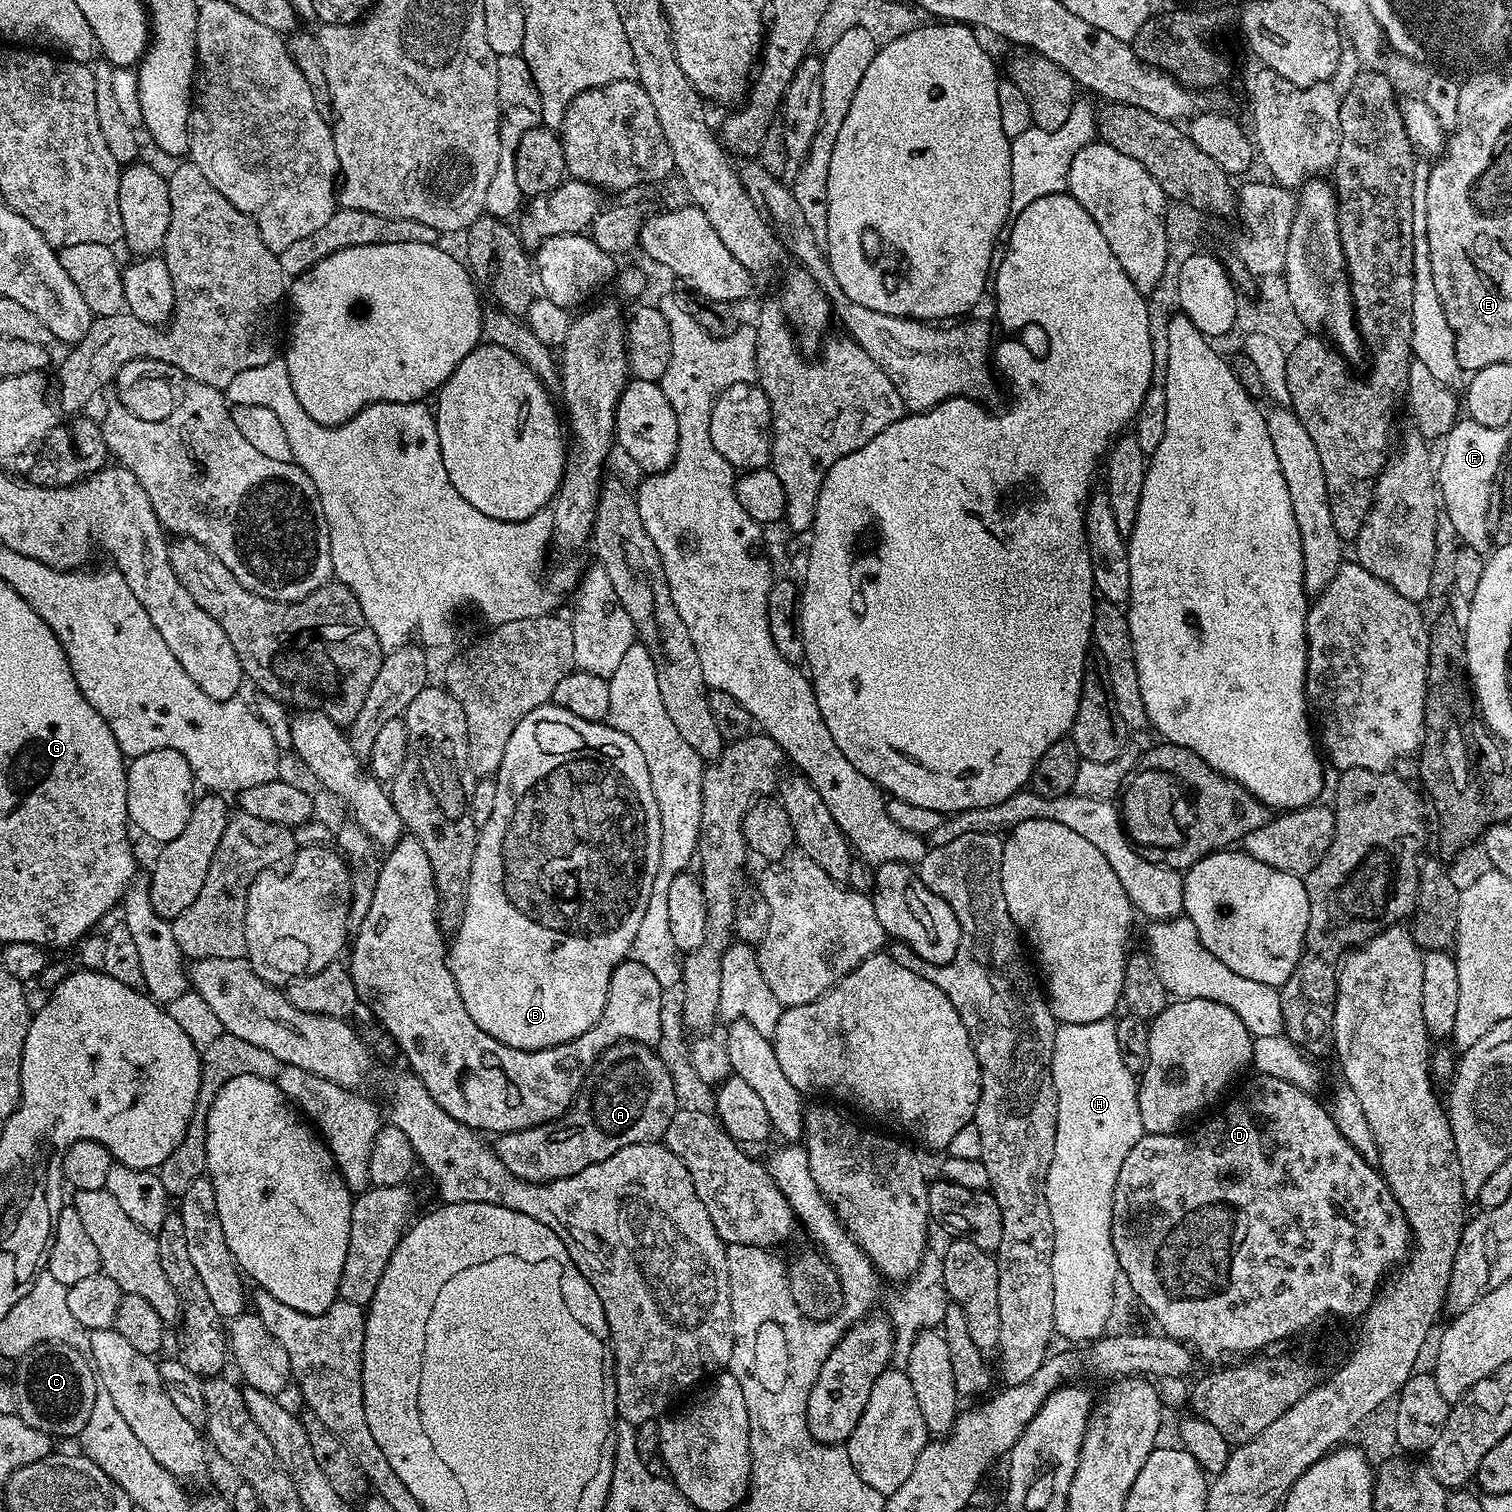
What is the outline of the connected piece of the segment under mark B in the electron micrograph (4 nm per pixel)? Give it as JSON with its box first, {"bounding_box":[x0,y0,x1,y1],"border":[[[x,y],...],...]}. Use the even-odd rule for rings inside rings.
{"bounding_box":[446,702,660,1052],"border":[[[551,702],[530,710],[530,714],[526,714],[526,718],[514,726],[514,734],[510,734],[510,742],[506,742],[506,750],[498,761],[494,779],[497,784],[494,810],[476,838],[474,866],[470,866],[464,913],[446,952],[448,969],[452,971],[452,982],[458,986],[466,1014],[478,1022],[482,1031],[506,1046],[533,1052],[570,1042],[586,1034],[586,1030],[598,1022],[606,1006],[610,978],[628,956],[634,934],[642,922],[642,914],[646,914],[646,906],[650,902],[650,890],[658,874],[660,857],[660,815],[654,790],[651,789],[650,770],[647,769],[646,758],[642,756],[638,742],[608,722],[583,720],[578,718],[578,714],[570,714],[570,710]]]}

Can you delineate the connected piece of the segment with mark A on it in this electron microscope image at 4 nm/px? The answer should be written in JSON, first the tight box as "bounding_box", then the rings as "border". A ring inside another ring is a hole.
{"bounding_box":[494,1040,678,1184],"border":[[[620,1040],[604,1049],[601,1056],[597,1056],[592,1063],[576,1099],[563,1116],[551,1124],[540,1124],[537,1128],[517,1132],[501,1132],[495,1137],[494,1151],[498,1158],[502,1158],[502,1166],[506,1166],[510,1174],[531,1184],[549,1184],[558,1178],[570,1178],[570,1174],[578,1174],[578,1170],[594,1162],[602,1162],[602,1158],[610,1158],[610,1154],[614,1154],[614,1150],[622,1150],[622,1146],[663,1141],[666,1126],[670,1126],[670,1118],[674,1118],[678,1101],[672,1072],[656,1051],[655,1047],[633,1040]]]}

